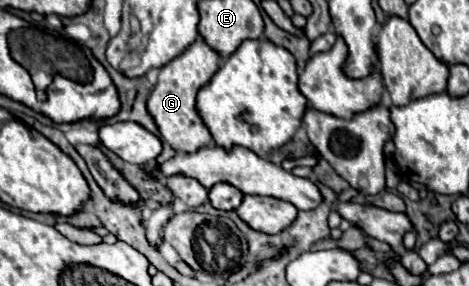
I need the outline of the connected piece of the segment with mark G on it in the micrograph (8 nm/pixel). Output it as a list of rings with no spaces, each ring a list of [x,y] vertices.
[[[196,39],[182,55],[172,59],[168,65],[164,65],[158,73],[158,81],[154,85],[154,91],[150,93],[146,105],[148,113],[156,121],[156,127],[160,135],[168,141],[168,145],[174,151],[184,151],[184,153],[194,153],[196,149],[202,149],[204,145],[212,143],[210,131],[202,123],[198,111],[196,111],[196,93],[200,87],[204,87],[212,75],[218,71],[220,55],[212,51],[204,39]]]

